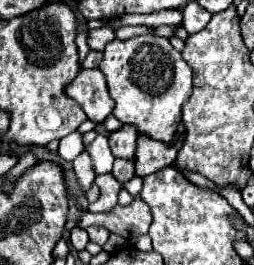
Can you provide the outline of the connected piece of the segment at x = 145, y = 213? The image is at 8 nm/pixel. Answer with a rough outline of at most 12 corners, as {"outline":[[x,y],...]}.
{"outline":[[137,197],[107,213],[85,211],[77,227],[101,225],[121,237],[149,231],[151,211]]}

